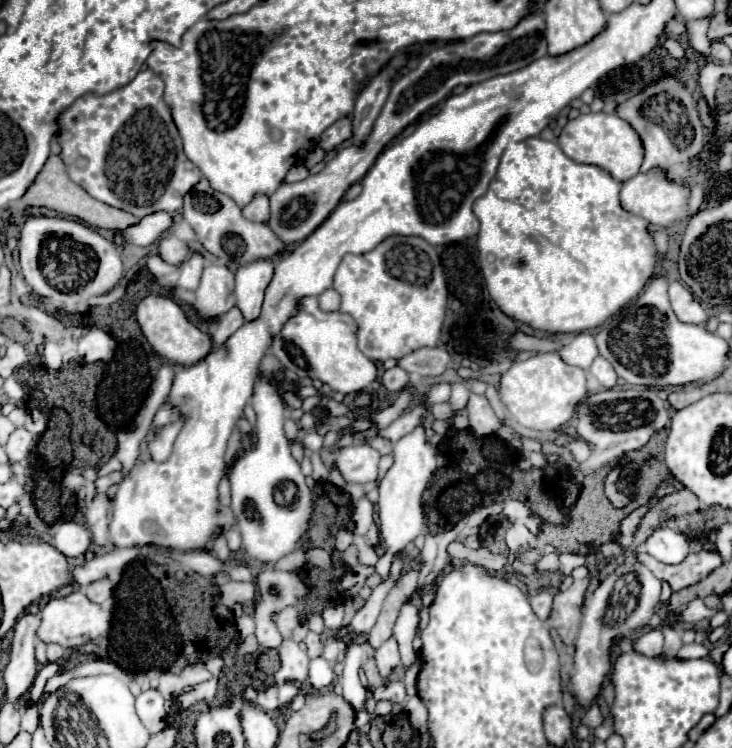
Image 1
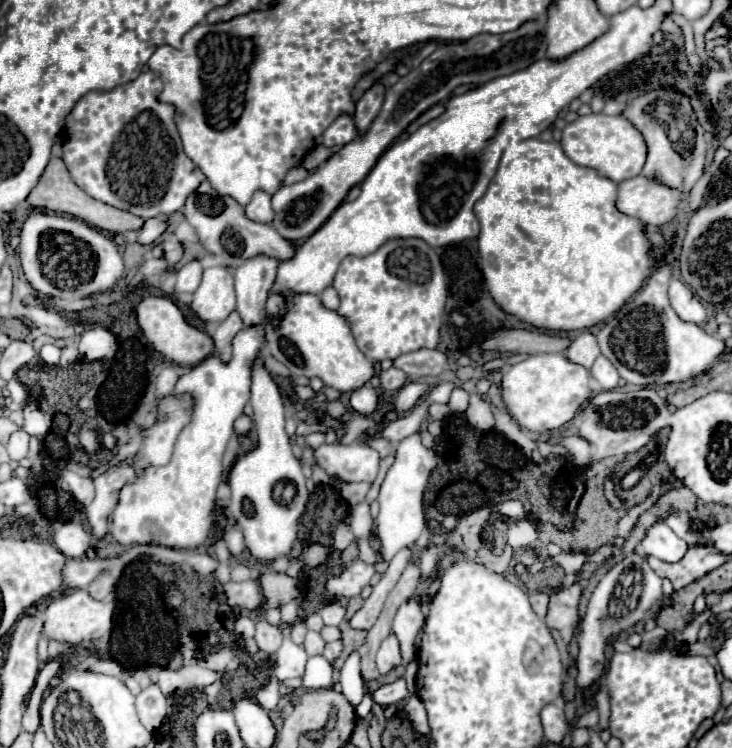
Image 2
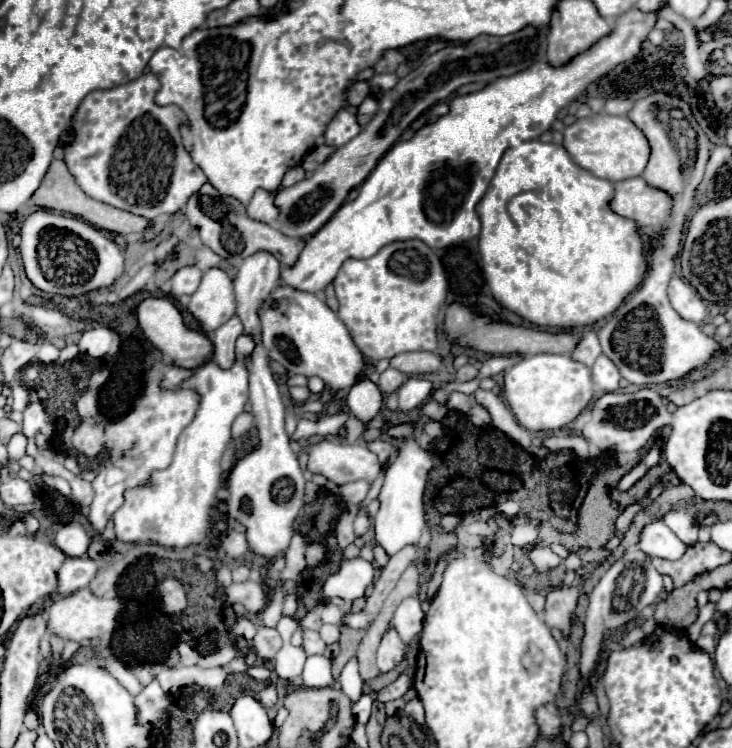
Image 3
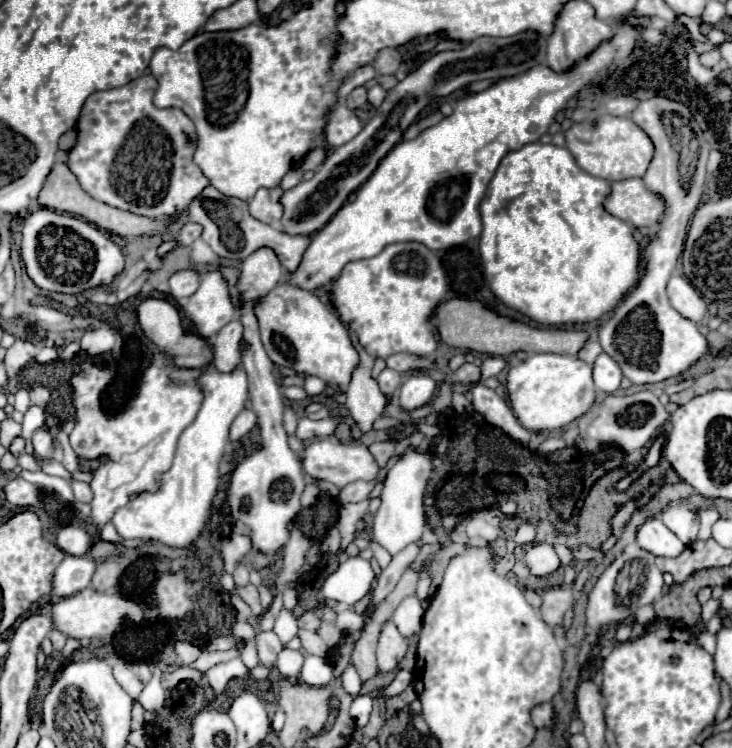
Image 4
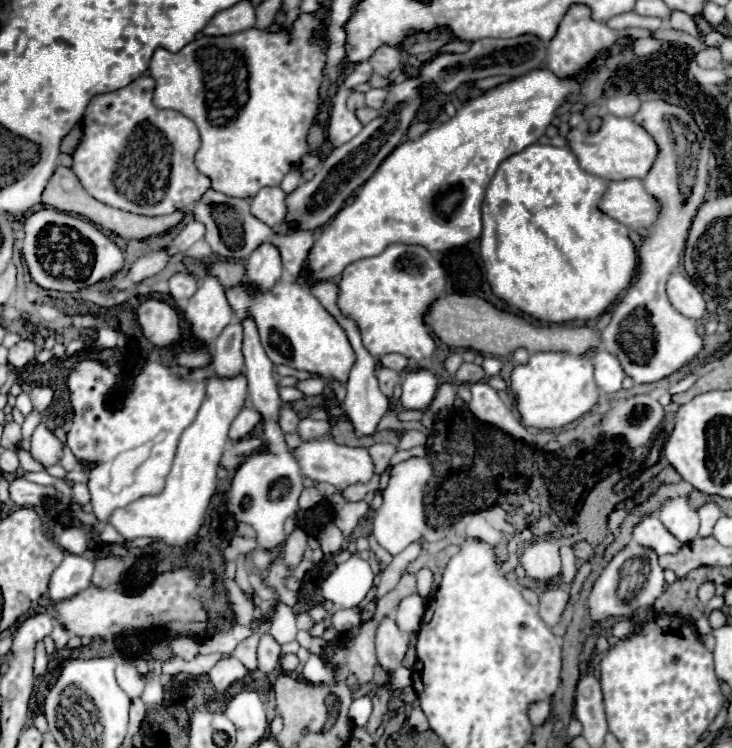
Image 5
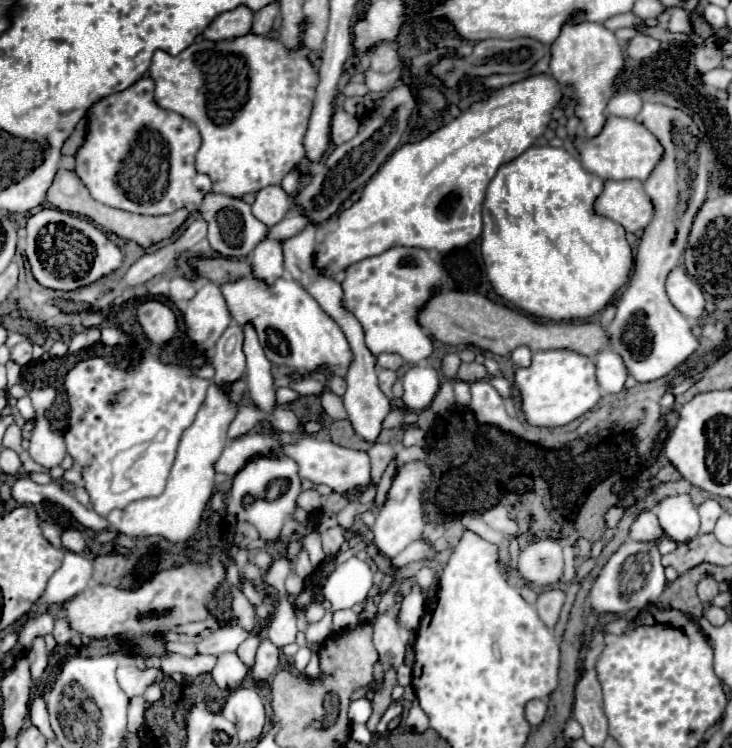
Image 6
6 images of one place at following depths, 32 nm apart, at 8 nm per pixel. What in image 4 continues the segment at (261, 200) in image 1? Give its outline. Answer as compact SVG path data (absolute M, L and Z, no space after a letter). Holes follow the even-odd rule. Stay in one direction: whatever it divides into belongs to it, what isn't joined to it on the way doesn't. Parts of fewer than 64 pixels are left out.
M260 188L252 198L252 202L248 204L250 214L264 224L276 224L282 218L280 196L282 196L282 188L272 188L272 190Z

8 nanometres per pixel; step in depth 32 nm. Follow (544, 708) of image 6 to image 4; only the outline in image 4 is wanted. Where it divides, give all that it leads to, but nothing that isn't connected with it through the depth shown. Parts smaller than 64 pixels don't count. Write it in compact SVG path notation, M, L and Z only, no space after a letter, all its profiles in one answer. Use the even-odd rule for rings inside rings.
M552 702L536 706L532 710L532 720L534 720L536 728L554 728L556 726L556 712L554 712Z

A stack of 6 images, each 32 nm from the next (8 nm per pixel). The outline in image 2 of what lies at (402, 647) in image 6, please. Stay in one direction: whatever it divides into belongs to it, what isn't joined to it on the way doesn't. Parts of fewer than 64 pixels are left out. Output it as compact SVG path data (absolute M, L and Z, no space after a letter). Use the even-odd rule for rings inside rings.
M390 634L378 648L376 652L376 664L378 664L378 670L380 674L388 674L392 668L396 668L398 664L402 662L400 658L400 644L398 644L398 638L394 634Z

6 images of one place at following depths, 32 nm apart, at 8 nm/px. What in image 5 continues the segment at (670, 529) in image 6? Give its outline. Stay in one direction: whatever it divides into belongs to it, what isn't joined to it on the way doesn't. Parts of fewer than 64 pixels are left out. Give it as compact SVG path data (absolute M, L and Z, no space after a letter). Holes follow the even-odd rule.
M688 498L666 500L660 508L660 520L684 544L698 536L698 512L690 508Z

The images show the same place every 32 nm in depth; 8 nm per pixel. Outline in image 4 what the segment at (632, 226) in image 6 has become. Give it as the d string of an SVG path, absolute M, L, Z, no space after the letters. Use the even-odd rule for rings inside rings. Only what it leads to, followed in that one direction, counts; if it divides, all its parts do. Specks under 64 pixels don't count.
M642 178L612 182L612 194L606 198L604 208L612 216L630 222L634 228L652 228L664 218L666 212L664 198L650 192Z

